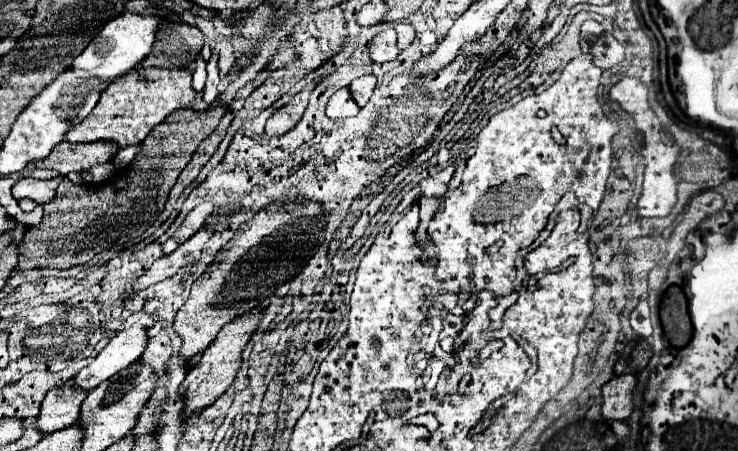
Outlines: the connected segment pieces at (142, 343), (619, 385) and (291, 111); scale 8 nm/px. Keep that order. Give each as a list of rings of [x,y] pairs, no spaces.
[[[134,324],[118,332],[108,346],[74,376],[74,384],[84,390],[92,390],[122,368],[134,364],[148,344],[148,328],[142,324]]]
[[[635,375],[615,376],[602,388],[602,414],[610,420],[626,420],[634,410]]]
[[[314,84],[306,86],[302,92],[298,92],[284,108],[280,108],[268,122],[266,122],[266,134],[268,136],[282,136],[288,130],[292,130],[298,120],[302,118],[306,106],[308,106],[308,96],[314,90]]]

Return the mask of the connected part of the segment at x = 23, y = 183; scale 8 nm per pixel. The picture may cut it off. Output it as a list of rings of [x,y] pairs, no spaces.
[[[22,178],[18,180],[18,184],[12,188],[12,196],[16,200],[22,200],[22,198],[30,198],[34,200],[36,204],[44,206],[48,202],[54,200],[56,196],[56,188],[61,179],[55,178],[51,180],[40,180],[36,178]]]

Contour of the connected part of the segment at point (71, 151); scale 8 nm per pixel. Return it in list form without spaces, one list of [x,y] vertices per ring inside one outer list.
[[[62,142],[52,156],[36,162],[36,168],[46,168],[46,170],[58,170],[62,176],[70,172],[82,172],[88,170],[96,164],[110,162],[118,154],[120,148],[112,142],[92,142],[92,144],[70,144]]]

